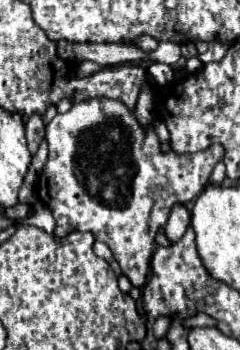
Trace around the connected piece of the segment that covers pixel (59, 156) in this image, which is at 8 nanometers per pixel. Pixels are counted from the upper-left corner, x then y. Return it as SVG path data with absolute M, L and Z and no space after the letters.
M88 98L72 104L66 114L56 114L56 118L46 124L46 142L48 160L38 176L38 196L56 218L54 234L62 238L72 230L92 232L96 240L112 250L122 274L138 288L144 286L150 270L154 236L158 228L166 224L172 206L178 202L186 204L198 196L210 182L212 168L224 154L220 144L196 154L176 154L174 150L162 152L154 126L140 126L136 114L120 100L112 98Z

